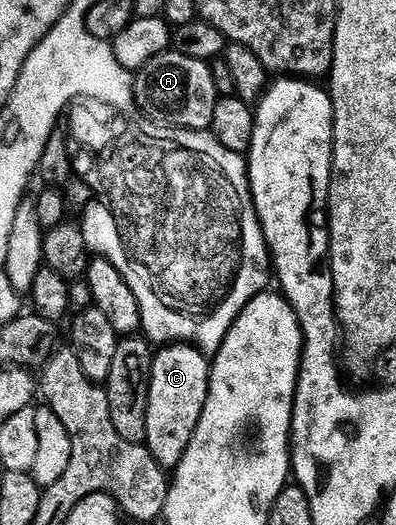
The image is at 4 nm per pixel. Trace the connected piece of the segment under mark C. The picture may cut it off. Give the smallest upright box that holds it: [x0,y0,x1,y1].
[144,341,211,469]

